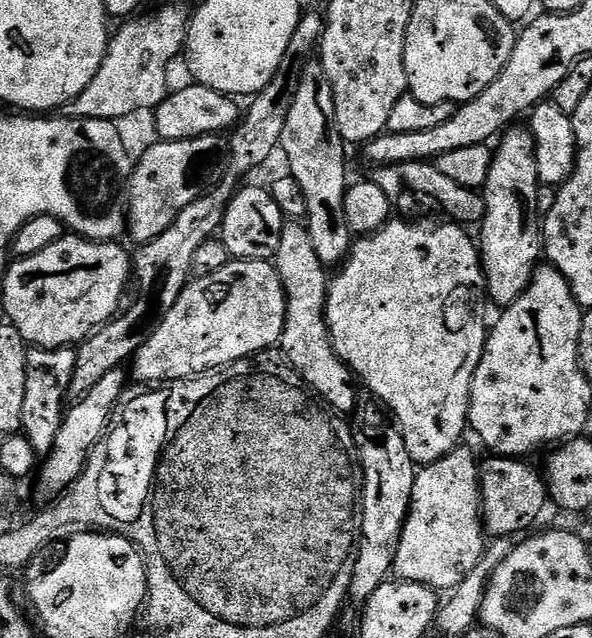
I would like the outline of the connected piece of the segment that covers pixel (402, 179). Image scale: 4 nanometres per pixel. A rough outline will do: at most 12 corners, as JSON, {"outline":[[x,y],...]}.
{"outline":[[403,162],[371,171],[401,215],[424,202],[461,224],[484,220],[480,190],[439,165]]}

